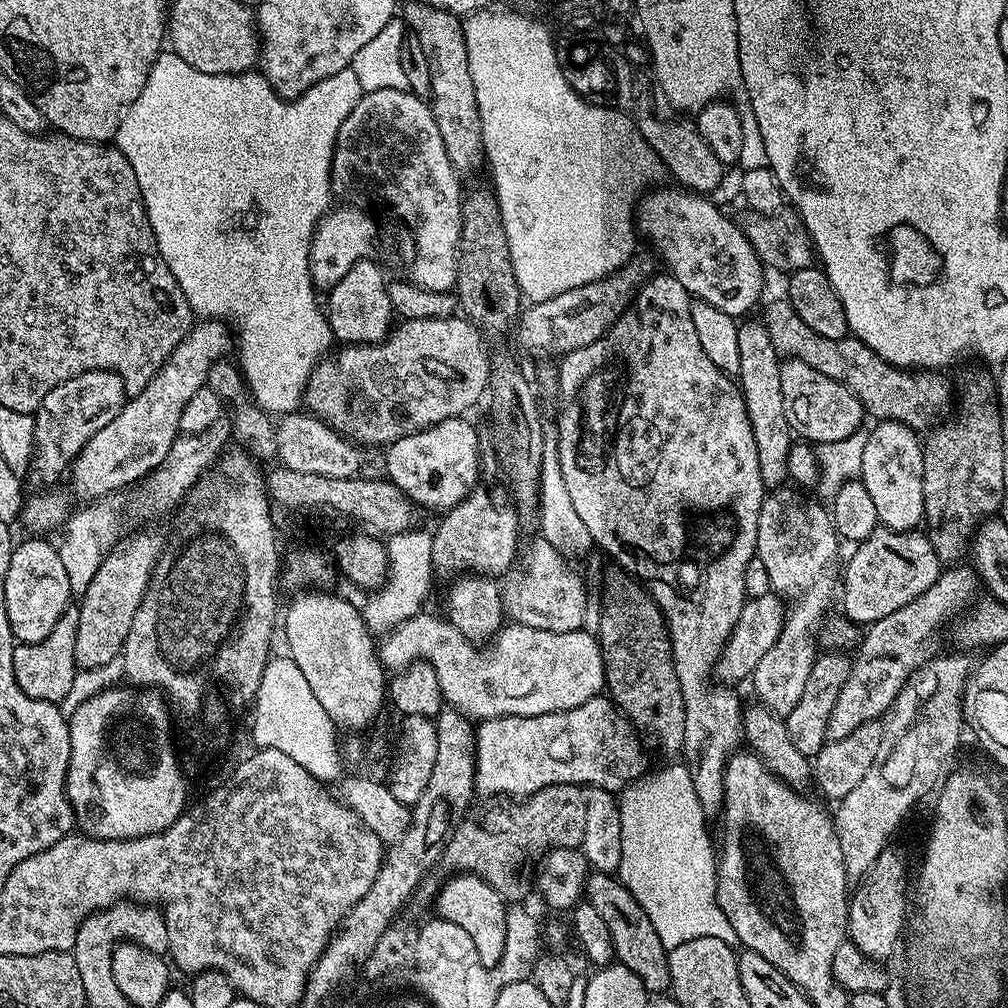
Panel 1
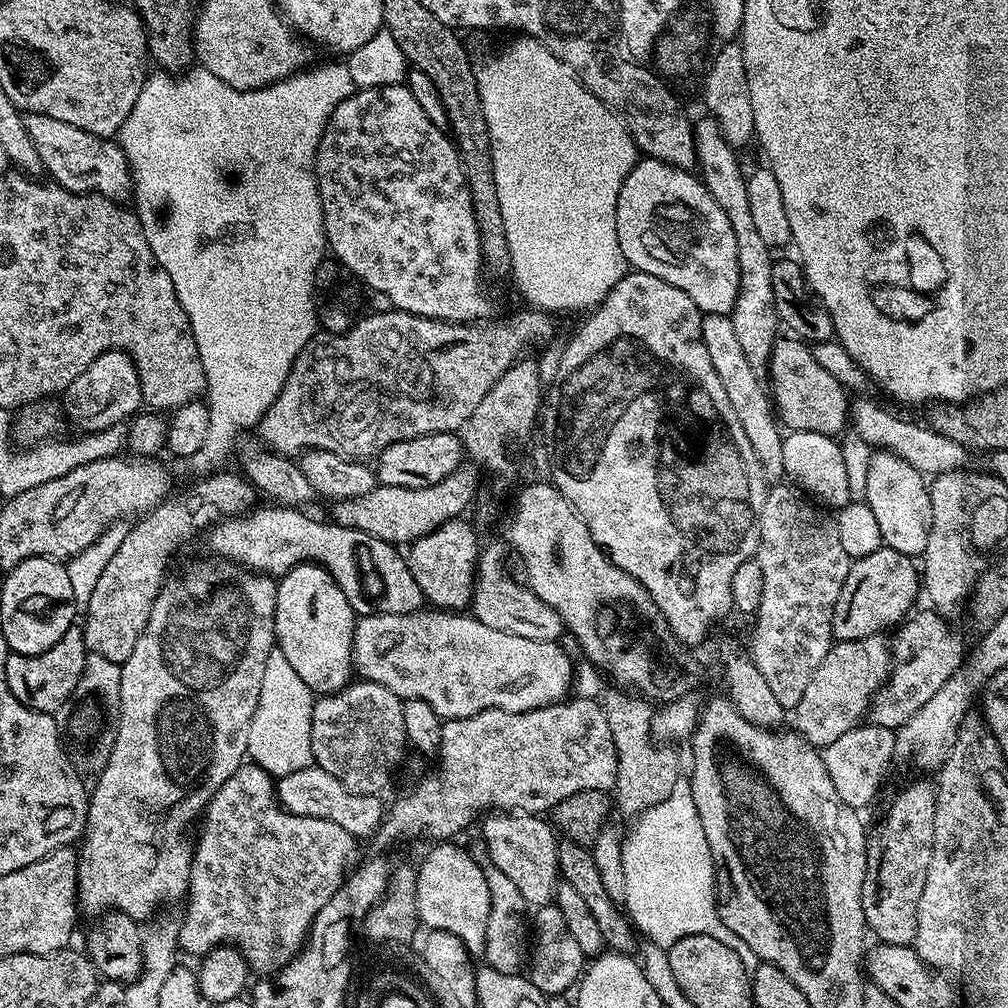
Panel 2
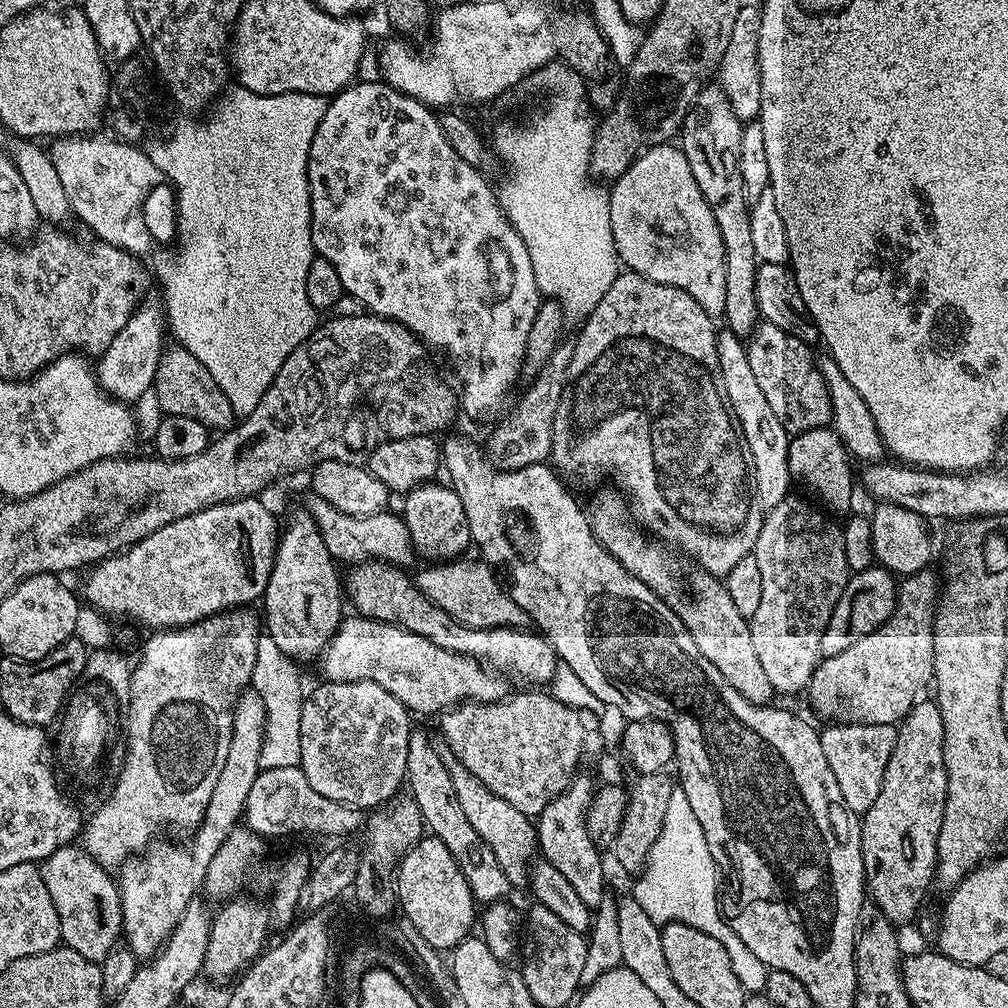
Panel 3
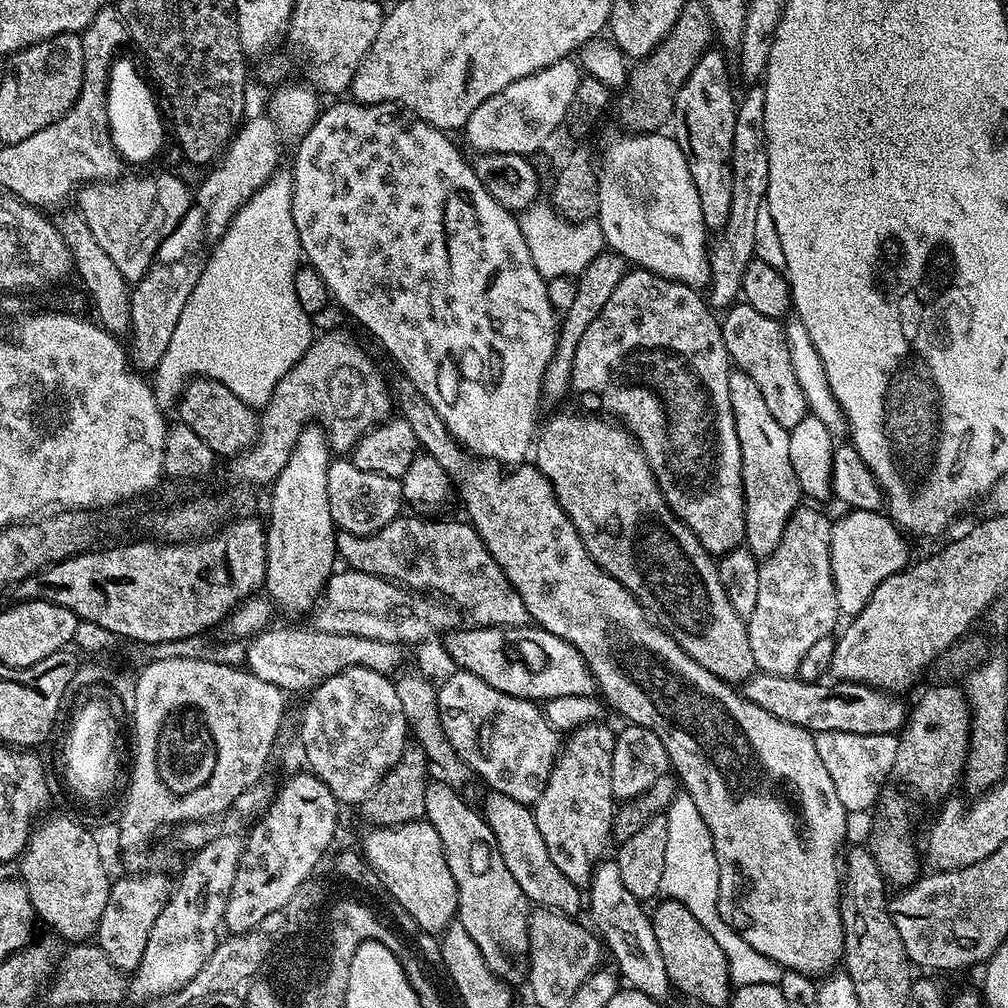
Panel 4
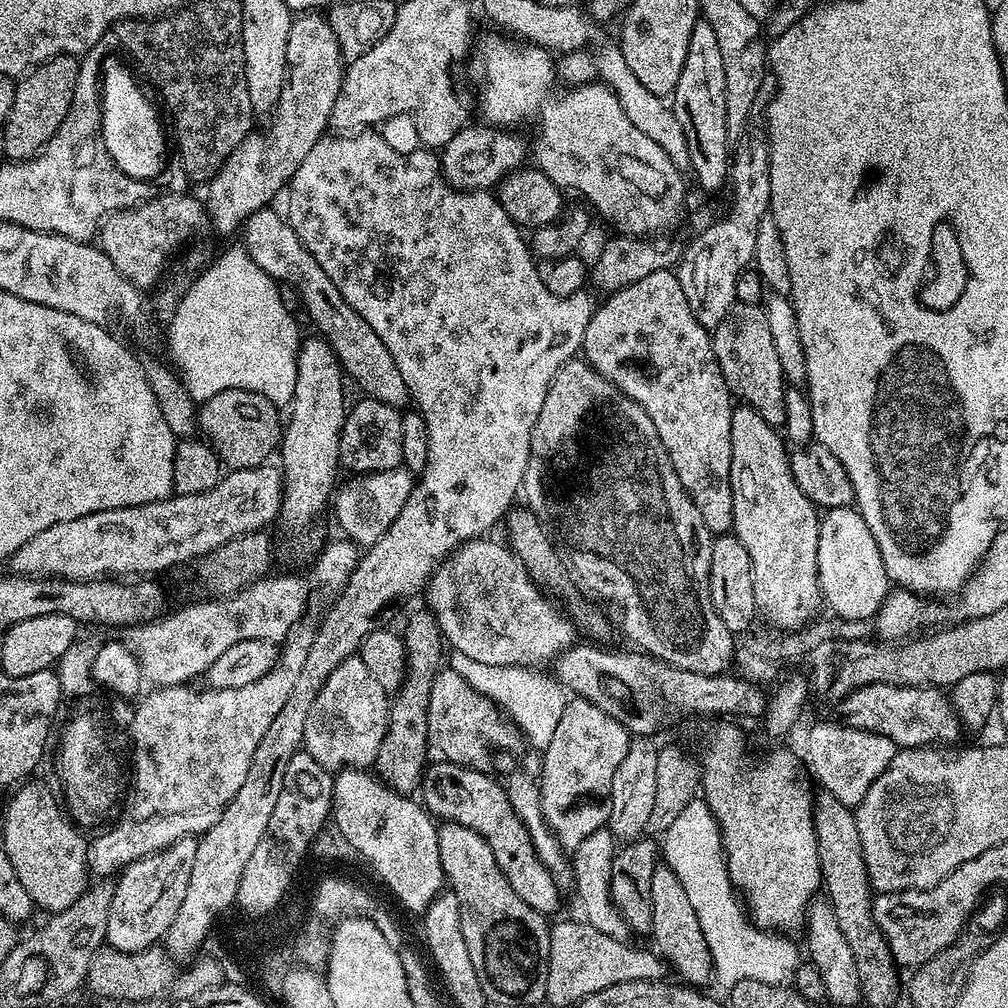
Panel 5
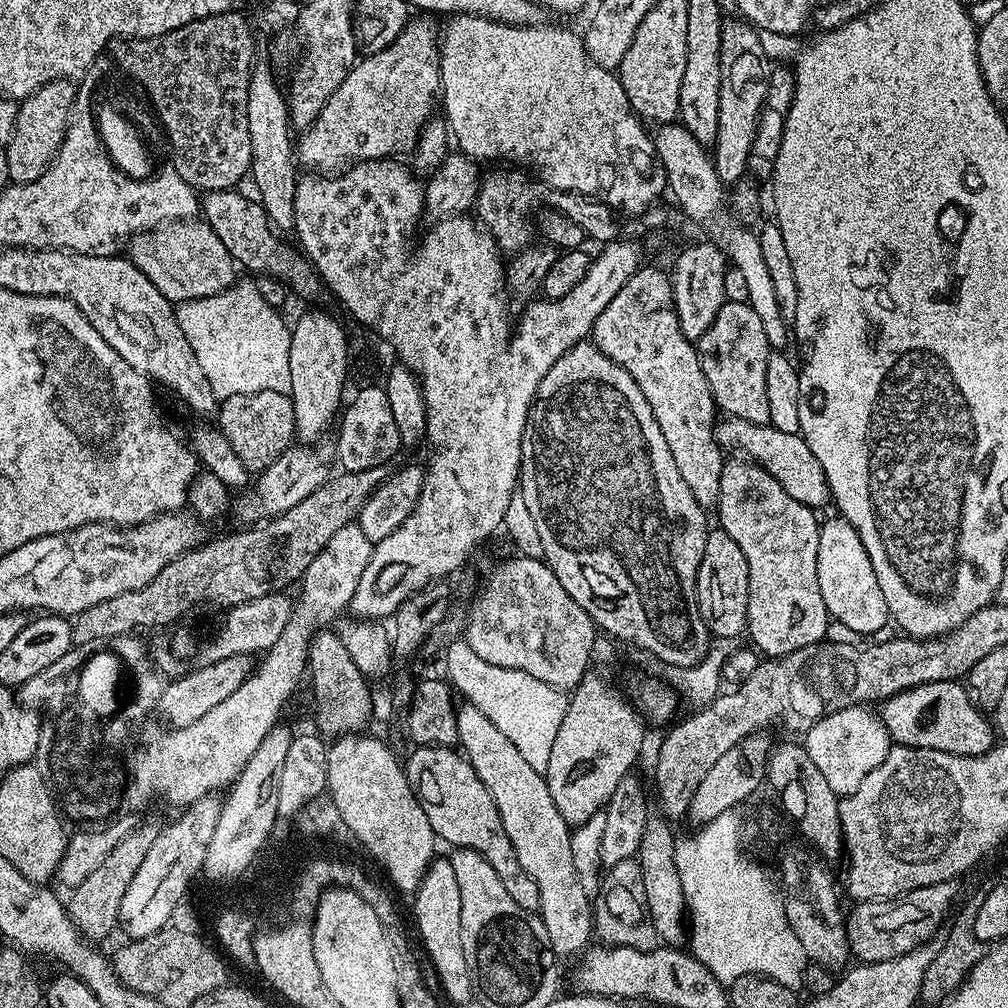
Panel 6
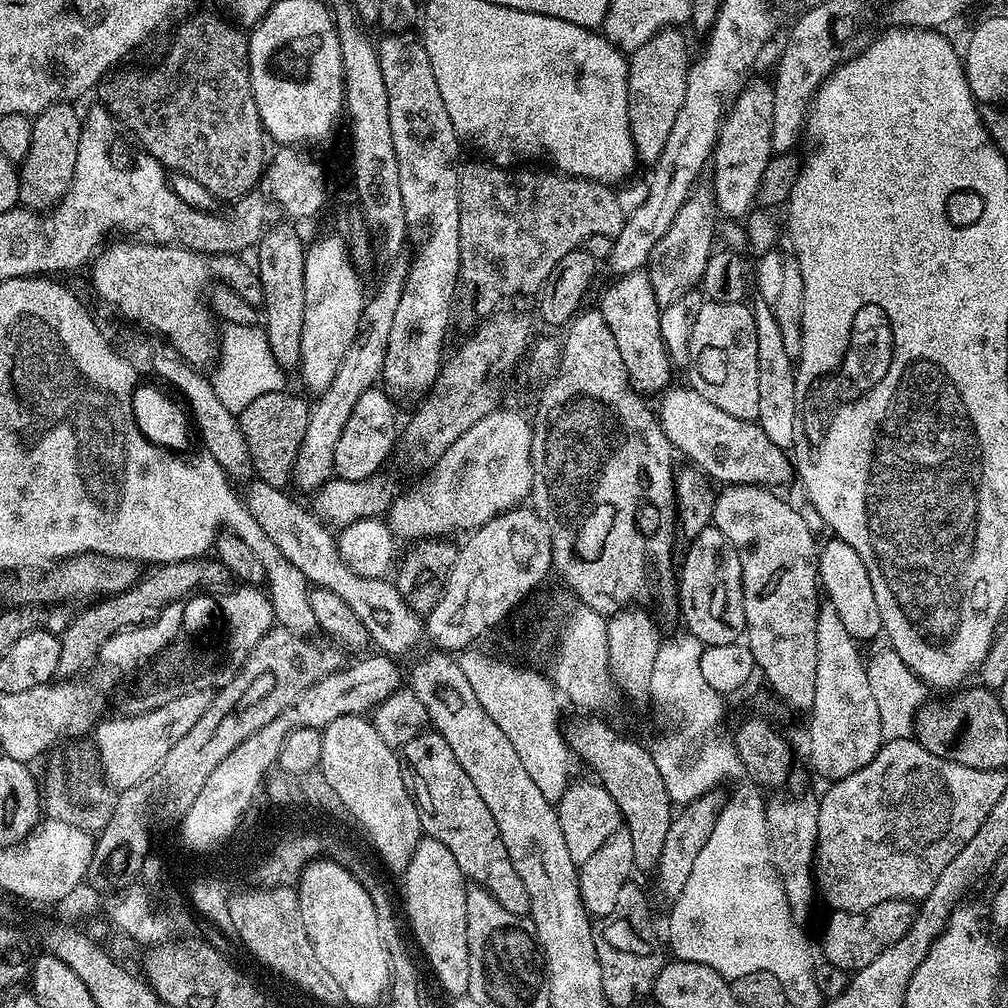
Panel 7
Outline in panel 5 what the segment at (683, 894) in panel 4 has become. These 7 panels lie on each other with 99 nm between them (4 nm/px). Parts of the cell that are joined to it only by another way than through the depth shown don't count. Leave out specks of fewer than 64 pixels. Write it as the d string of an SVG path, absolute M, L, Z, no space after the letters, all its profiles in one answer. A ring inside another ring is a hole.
M703 798L692 800L663 833L662 860L678 874L678 882L686 889L694 914L698 914L702 934L706 934L706 946L710 946L715 983L731 986L734 982L742 982L742 978L775 984L795 981L796 971L802 963L801 949L799 952L787 935L757 928L746 915L741 897L728 877L720 827Z

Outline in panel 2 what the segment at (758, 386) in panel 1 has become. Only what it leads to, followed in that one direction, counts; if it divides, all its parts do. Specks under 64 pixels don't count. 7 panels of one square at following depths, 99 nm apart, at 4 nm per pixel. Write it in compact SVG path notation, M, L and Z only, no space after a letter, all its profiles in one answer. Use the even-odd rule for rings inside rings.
M711 118L696 120L693 130L696 140L696 165L698 175L704 181L706 190L722 206L722 214L734 229L734 242L738 246L738 298L730 313L732 325L741 349L746 353L750 370L761 382L768 380L768 363L778 339L778 317L774 306L774 282L770 278L774 263L773 249L758 235L758 230L750 214L746 198L746 172L740 169L737 149L732 148L722 138L718 122Z

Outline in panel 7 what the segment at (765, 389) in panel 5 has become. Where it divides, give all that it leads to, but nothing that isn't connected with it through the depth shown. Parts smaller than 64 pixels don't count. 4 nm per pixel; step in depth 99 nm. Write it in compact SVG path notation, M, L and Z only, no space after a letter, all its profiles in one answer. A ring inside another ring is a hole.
M705 299L700 307L696 309L694 318L694 330L690 330L690 358L686 375L687 383L706 402L714 402L718 410L739 420L750 420L755 422L758 418L758 319L757 313L754 314L747 308L744 302L714 302Z

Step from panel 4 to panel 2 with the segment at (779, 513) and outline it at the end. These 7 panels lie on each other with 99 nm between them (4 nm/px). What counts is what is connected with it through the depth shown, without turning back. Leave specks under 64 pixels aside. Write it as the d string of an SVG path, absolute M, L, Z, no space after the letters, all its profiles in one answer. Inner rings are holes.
M707 314L702 322L702 342L706 342L706 351L710 353L710 362L718 378L730 397L730 406L734 406L734 414L738 414L738 422L742 422L742 430L746 430L746 438L758 462L762 466L764 479L769 482L780 482L785 479L782 466L782 435L777 413L770 403L769 397L762 389L762 382L757 379L754 370L750 370L750 362L746 362L746 353L742 351L738 337L732 325L731 315Z

